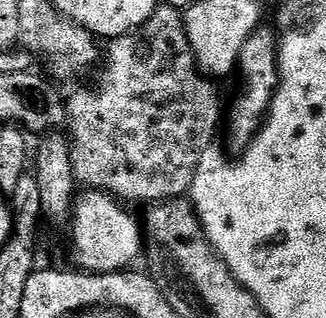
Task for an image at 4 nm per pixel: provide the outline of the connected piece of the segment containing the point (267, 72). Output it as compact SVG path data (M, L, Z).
M257 28L249 38L244 39L240 48L238 65L240 65L240 95L232 102L232 111L226 114L226 130L228 126L227 149L233 155L239 156L248 149L256 140L268 116L268 110L272 107L272 101L276 95L276 89L280 87L280 65L278 64L278 34L272 30Z

